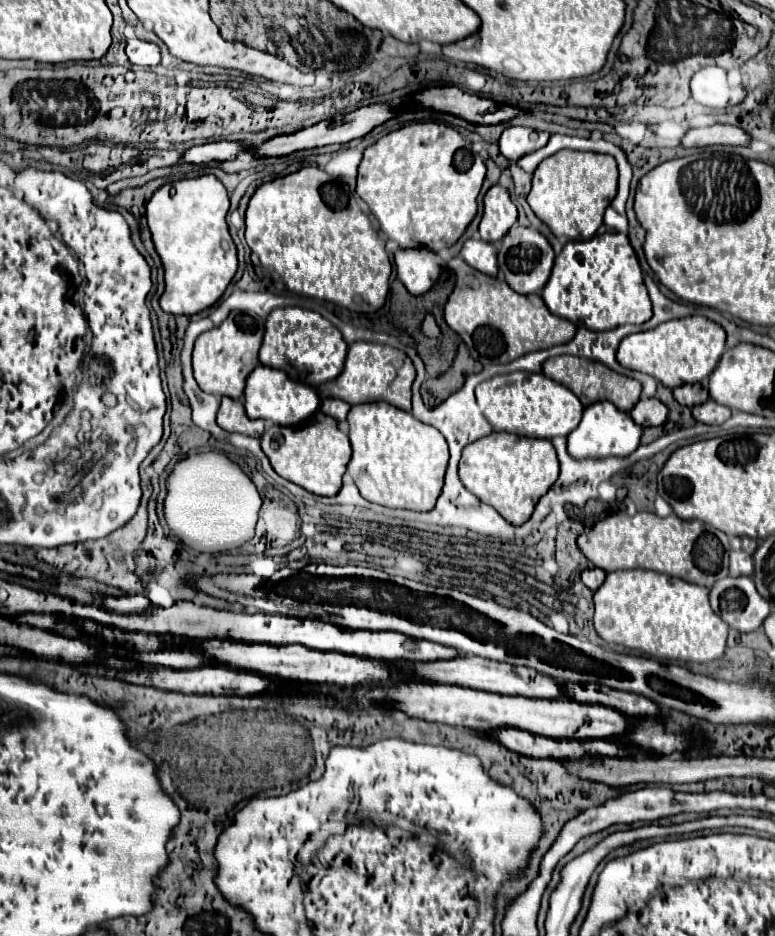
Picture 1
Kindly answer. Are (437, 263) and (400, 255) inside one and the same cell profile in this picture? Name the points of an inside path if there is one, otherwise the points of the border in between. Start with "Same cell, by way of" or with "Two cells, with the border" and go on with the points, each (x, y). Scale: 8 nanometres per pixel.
Same cell, by way of (418, 266)

